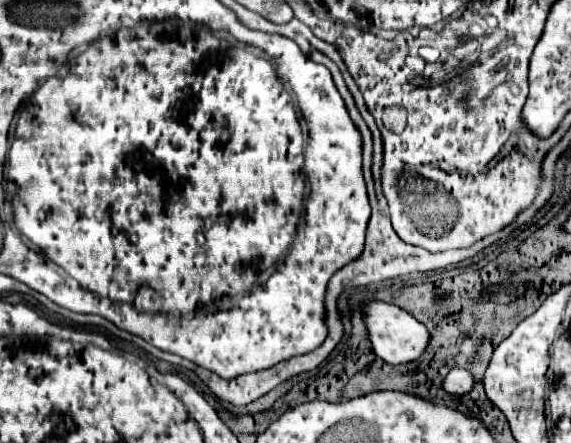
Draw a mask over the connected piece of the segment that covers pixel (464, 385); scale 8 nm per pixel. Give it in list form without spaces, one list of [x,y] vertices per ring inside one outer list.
[[[453,369],[449,371],[449,375],[445,377],[443,381],[443,387],[447,393],[453,393],[453,395],[465,395],[473,389],[473,385],[477,383],[477,379],[465,371],[465,369]]]

